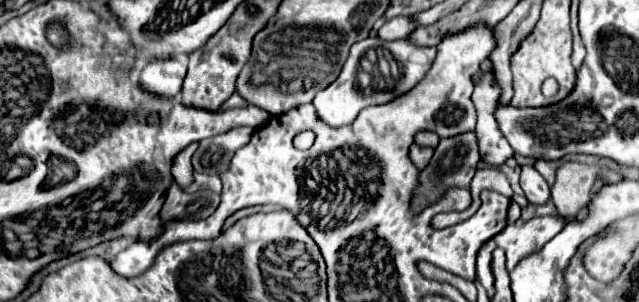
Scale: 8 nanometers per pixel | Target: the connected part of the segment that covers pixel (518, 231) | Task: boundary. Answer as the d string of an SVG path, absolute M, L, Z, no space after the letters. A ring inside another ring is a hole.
M560 215L535 217L521 227L503 229L503 233L495 235L495 243L507 253L507 269L515 269L515 265L523 257L529 257L529 253L537 253L541 245L551 241L553 235L557 235L557 230L565 226L565 219Z

